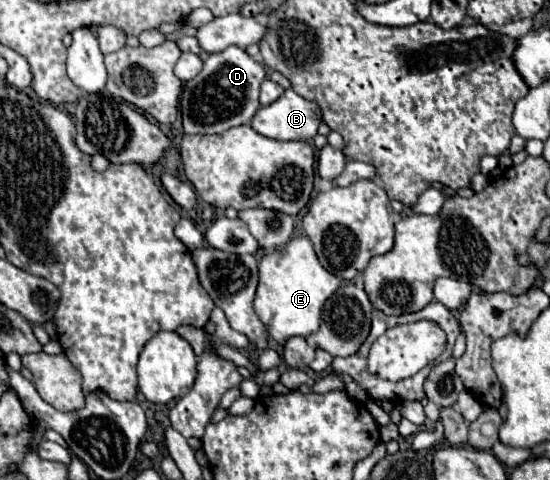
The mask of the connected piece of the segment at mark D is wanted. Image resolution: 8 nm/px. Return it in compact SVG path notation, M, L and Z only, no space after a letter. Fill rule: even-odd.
M228 47L222 53L212 53L204 61L204 69L184 85L180 99L184 133L222 133L230 127L248 123L260 109L258 95L264 79L264 67L244 49Z

